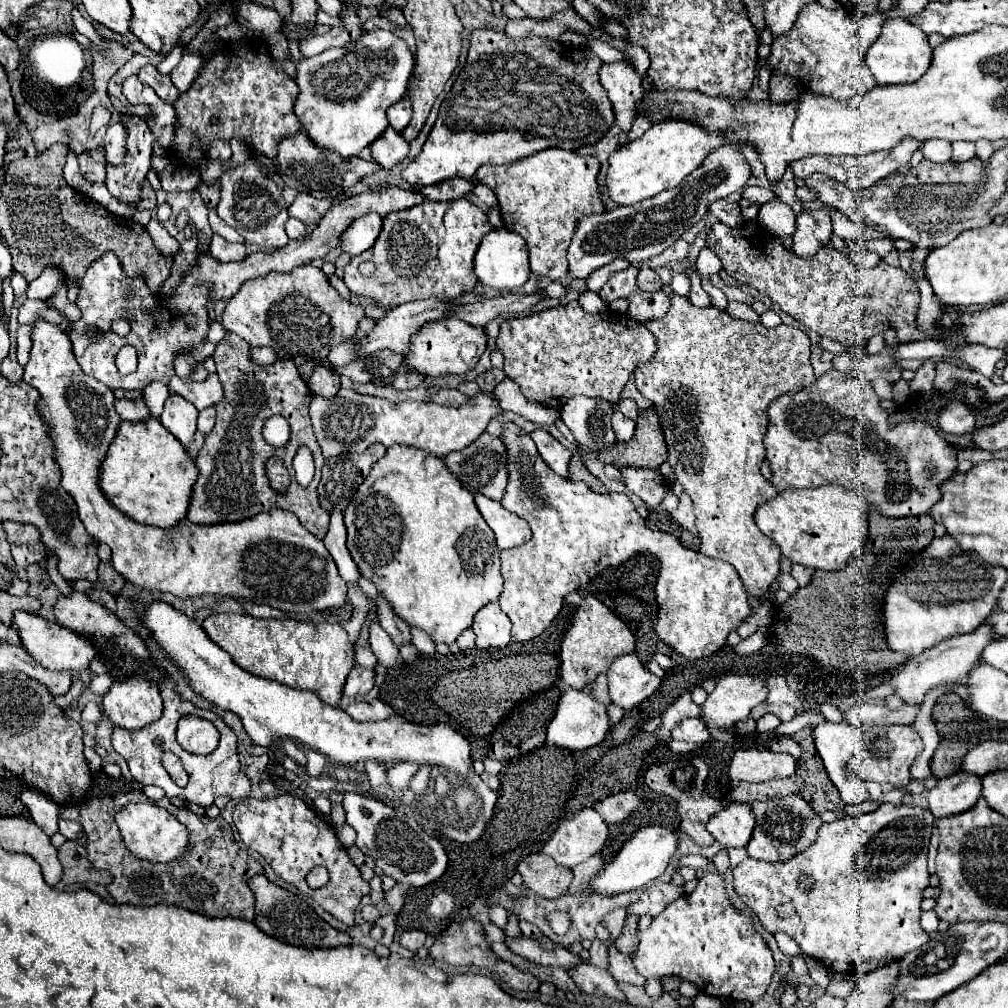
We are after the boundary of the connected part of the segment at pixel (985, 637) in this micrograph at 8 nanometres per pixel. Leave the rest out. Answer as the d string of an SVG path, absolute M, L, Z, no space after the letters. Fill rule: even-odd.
M987 621L963 635L963 637L949 637L947 641L941 641L939 645L933 645L931 649L925 649L923 653L919 655L911 655L907 657L905 665L901 669L897 669L891 677L889 677L889 683L893 685L895 693L905 701L905 703L921 703L923 697L933 689L933 687L939 687L939 685L953 685L953 683L959 683L979 661L983 649L993 641L993 631L989 629Z

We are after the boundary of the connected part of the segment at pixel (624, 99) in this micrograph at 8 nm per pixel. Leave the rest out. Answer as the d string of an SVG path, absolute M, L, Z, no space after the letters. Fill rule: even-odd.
M629 61L603 63L603 67L599 69L599 79L613 103L617 127L629 133L633 121L637 119L635 105L639 105L639 97L643 97L639 73Z

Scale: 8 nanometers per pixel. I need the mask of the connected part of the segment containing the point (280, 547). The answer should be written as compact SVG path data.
M35 321L31 331L31 341L33 347L29 363L25 365L23 381L27 381L31 387L35 387L41 393L39 411L43 419L51 425L51 437L55 441L55 459L63 473L61 487L75 499L79 507L79 519L83 521L87 533L99 543L107 543L111 547L113 569L121 573L135 589L171 593L181 599L221 595L301 615L335 609L345 603L347 583L339 577L333 557L325 549L323 541L311 535L299 523L299 519L289 511L275 507L247 521L223 523L223 525L195 525L183 519L175 527L159 529L131 521L127 515L111 507L103 497L97 481L99 481L99 463L103 461L107 445L115 437L115 431L121 423L121 417L115 413L113 407L115 401L113 391L81 371L81 367L75 361L75 355L71 353L71 341L67 333L59 329L59 325L51 325L49 321Z

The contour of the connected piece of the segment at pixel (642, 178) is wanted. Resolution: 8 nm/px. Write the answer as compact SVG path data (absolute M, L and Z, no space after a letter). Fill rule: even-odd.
M679 117L659 121L647 129L643 137L623 145L609 157L609 195L619 205L635 205L661 191L679 187L683 183L683 177L699 169L699 165L703 165L703 161L723 145L731 145L731 141L723 141L723 137L711 137L711 133L703 133L699 125L691 125L691 121L679 121Z

